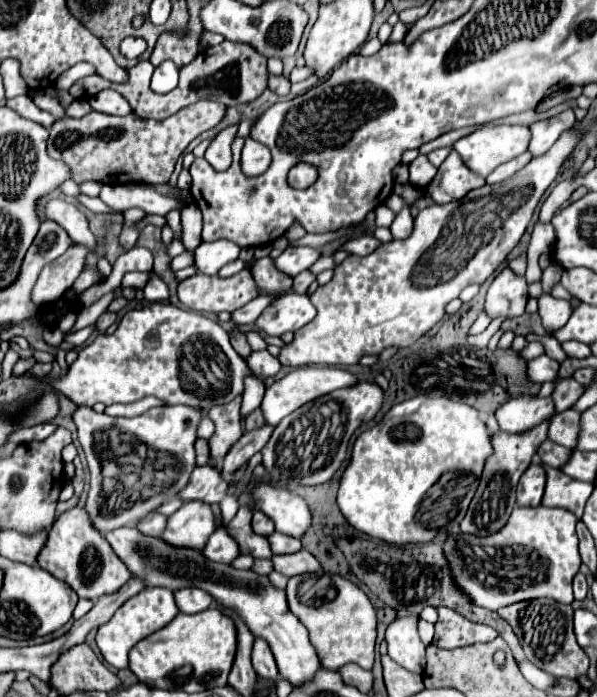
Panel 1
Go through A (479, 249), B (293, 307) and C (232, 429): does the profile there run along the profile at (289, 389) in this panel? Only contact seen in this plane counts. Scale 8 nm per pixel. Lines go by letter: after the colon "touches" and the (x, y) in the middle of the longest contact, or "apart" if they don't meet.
A: touches (319, 365)
B: apart
C: apart

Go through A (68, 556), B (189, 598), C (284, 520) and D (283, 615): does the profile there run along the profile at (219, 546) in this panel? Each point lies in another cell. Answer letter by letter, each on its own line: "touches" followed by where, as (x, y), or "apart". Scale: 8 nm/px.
A: apart
B: apart
C: apart
D: touches (213, 560)

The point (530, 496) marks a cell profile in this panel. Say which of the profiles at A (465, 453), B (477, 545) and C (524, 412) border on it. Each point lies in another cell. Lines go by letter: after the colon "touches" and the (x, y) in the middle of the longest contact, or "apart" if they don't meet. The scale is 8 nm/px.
A: apart
B: touches (528, 505)
C: apart

